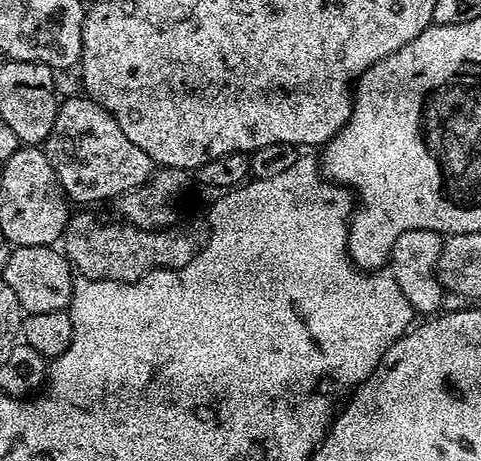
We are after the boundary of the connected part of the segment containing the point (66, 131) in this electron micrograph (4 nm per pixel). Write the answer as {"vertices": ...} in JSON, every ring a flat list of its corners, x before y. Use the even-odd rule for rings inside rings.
{"vertices":[[87,95,63,98,54,119,54,127,44,140,43,151,54,167,54,175,69,202,92,207,95,201,118,199,136,189,154,172,154,163,146,151,122,132,122,127,101,105]]}

